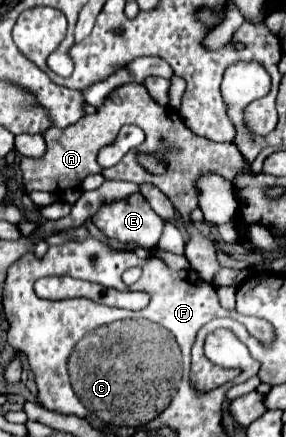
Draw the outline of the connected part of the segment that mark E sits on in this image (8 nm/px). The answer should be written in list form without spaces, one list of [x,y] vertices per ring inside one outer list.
[[[143,195],[103,205],[91,221],[107,237],[121,243],[137,243],[145,249],[153,249],[159,243],[165,227],[165,221],[149,207]]]

